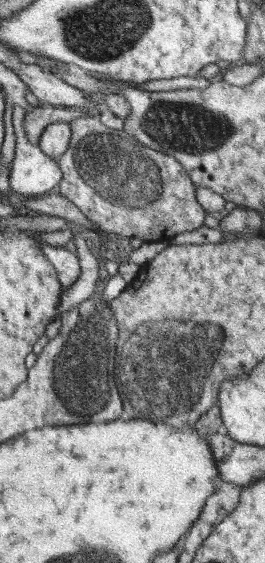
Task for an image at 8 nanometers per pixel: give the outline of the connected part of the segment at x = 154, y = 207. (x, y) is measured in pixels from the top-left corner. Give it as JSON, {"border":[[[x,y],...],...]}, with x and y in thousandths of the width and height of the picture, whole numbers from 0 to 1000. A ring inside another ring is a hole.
{"border":[[[347,206],[272,213],[264,263],[223,279],[215,288],[238,306],[211,341],[272,357],[336,393],[396,412],[434,412],[517,430],[630,428],[630,421],[668,421],[675,414],[751,407],[774,393],[774,375],[751,357],[736,357],[732,320],[702,306],[672,282],[566,265],[540,258],[509,238],[468,229],[419,229]],[[426,385],[449,385],[449,396],[426,400]]]}

